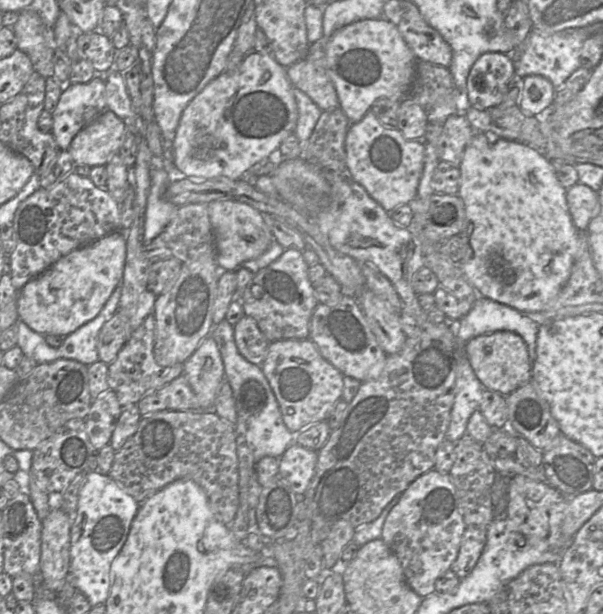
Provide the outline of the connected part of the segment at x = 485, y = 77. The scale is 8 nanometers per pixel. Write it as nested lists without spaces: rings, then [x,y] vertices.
[[[486,52],[473,64],[466,81],[466,95],[471,106],[490,109],[505,97],[508,84],[515,75],[515,61],[500,52]]]

